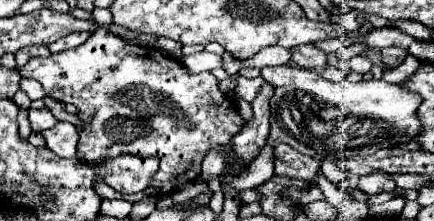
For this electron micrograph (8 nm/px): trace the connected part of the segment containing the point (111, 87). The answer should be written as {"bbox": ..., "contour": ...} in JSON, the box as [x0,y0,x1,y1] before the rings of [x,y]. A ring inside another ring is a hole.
{"bbox":[19,29,243,197],"contour":[[[97,29],[83,45],[75,49],[55,55],[51,53],[49,57],[31,57],[27,65],[19,67],[19,73],[21,77],[37,79],[43,85],[47,97],[61,103],[71,103],[79,109],[77,117],[81,119],[81,125],[77,157],[81,161],[91,163],[93,159],[117,157],[121,153],[133,153],[139,157],[159,157],[163,163],[151,185],[145,191],[141,191],[143,197],[165,195],[183,183],[195,181],[201,171],[201,161],[211,147],[223,147],[229,161],[233,155],[229,139],[243,127],[243,119],[237,113],[233,101],[219,91],[217,79],[211,73],[191,75],[177,59],[169,57],[161,49],[131,45],[121,37],[109,33],[107,29]],[[145,91],[151,91],[155,97],[153,105],[149,107],[143,103]]]}

